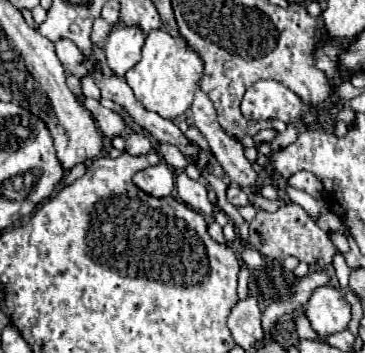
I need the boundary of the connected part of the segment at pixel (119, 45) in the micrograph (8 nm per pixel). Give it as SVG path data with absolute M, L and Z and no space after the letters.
M118 27L110 33L106 43L106 61L116 75L124 75L140 61L144 33L138 27Z

